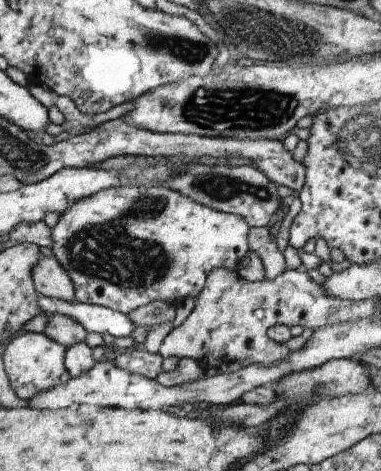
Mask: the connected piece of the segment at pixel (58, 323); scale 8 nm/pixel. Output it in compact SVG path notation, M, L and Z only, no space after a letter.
M59 313L49 314L49 322L45 327L44 335L55 343L63 345L65 349L72 347L75 343L83 343L87 337L87 331L81 323L67 315Z

